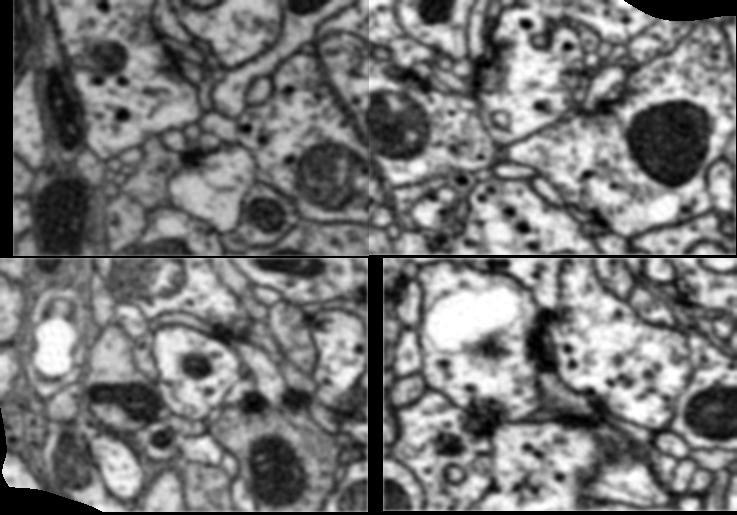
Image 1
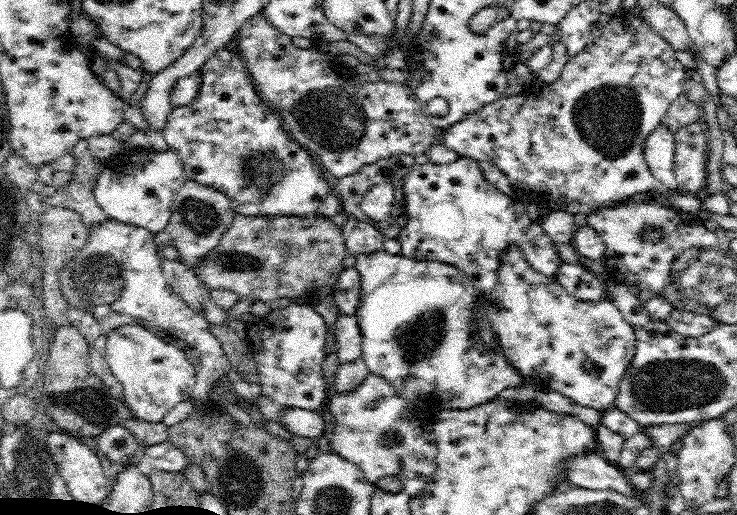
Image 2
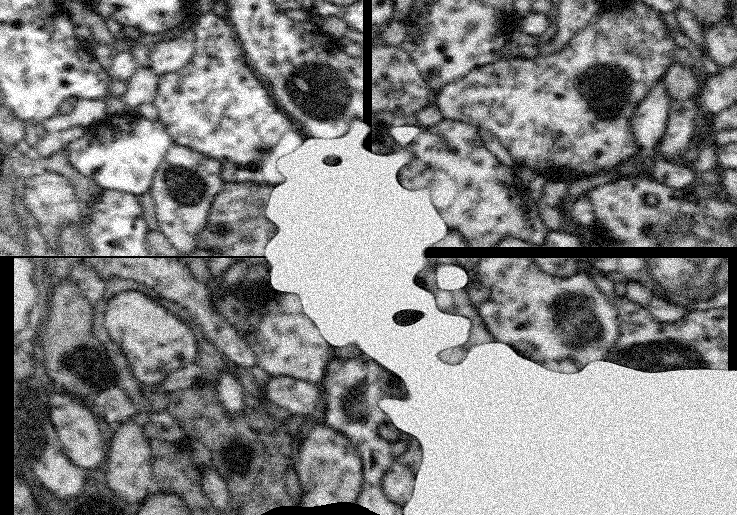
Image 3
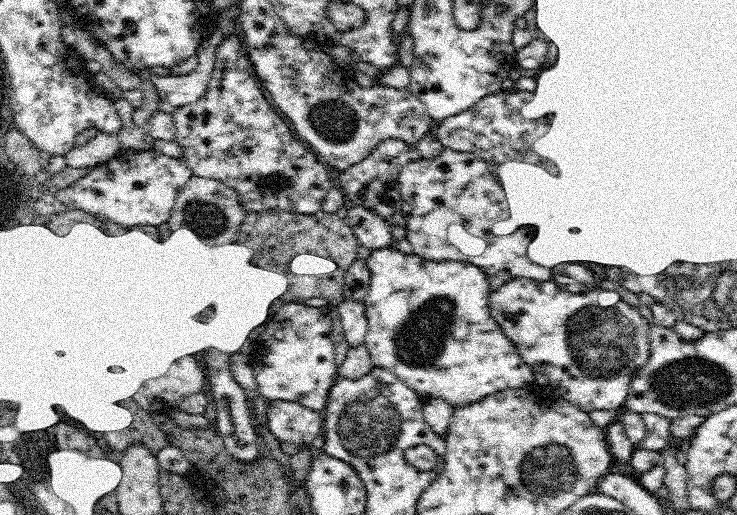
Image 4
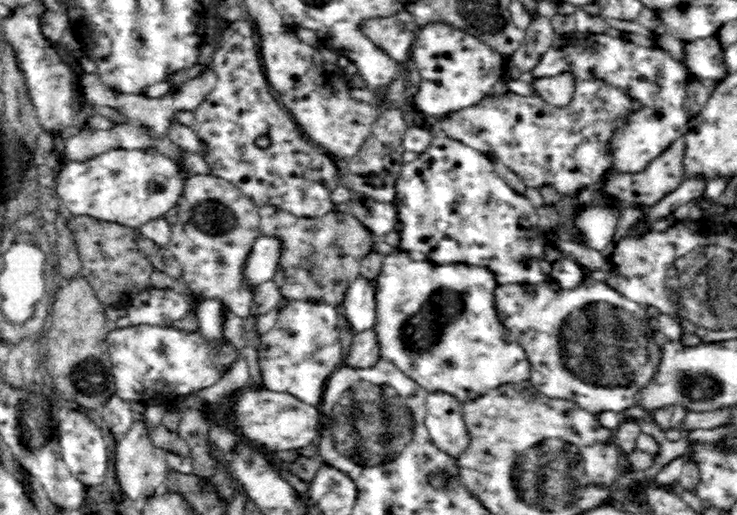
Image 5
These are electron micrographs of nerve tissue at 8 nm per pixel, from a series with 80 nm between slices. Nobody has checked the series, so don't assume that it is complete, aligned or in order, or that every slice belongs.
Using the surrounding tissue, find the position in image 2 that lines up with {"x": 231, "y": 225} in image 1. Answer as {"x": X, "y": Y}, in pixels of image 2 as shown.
{"x": 162, "y": 228}

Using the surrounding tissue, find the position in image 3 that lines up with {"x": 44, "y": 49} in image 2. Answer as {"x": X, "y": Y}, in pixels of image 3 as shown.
{"x": 32, "y": 12}

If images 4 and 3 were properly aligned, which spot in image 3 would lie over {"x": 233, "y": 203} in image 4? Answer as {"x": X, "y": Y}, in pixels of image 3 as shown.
{"x": 217, "y": 171}

